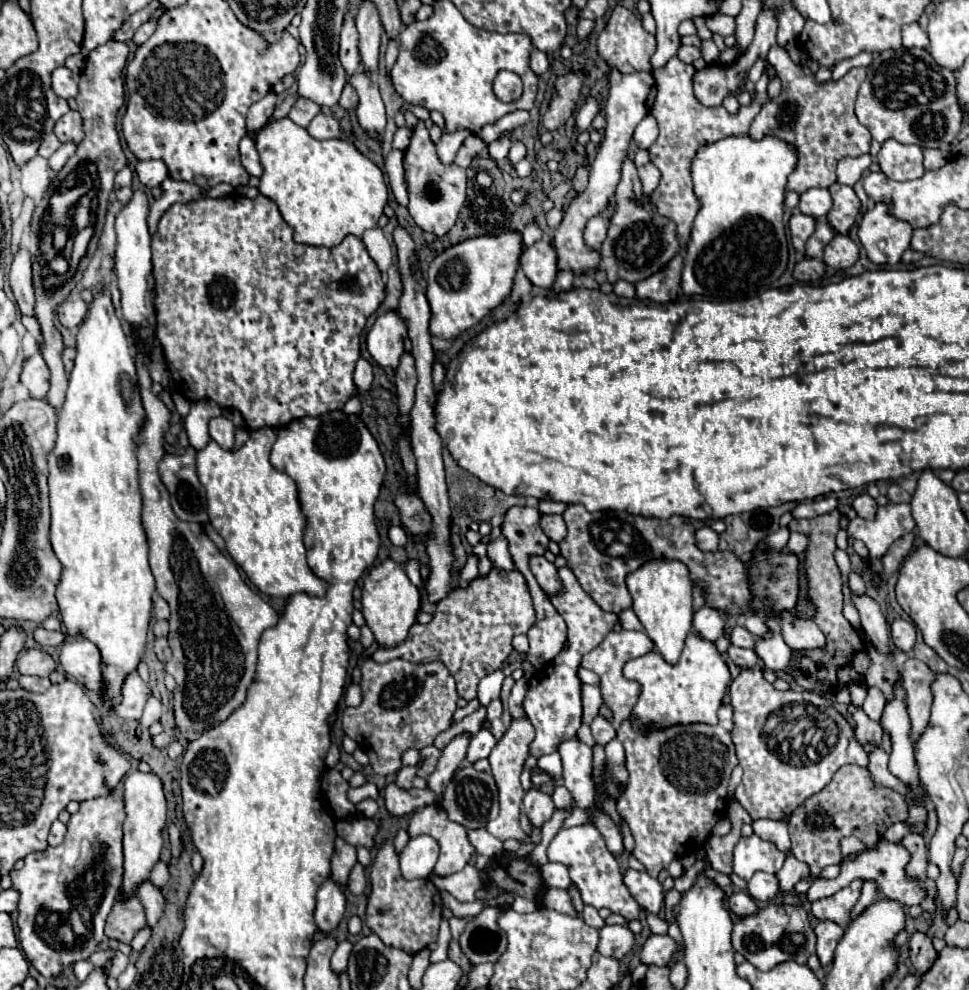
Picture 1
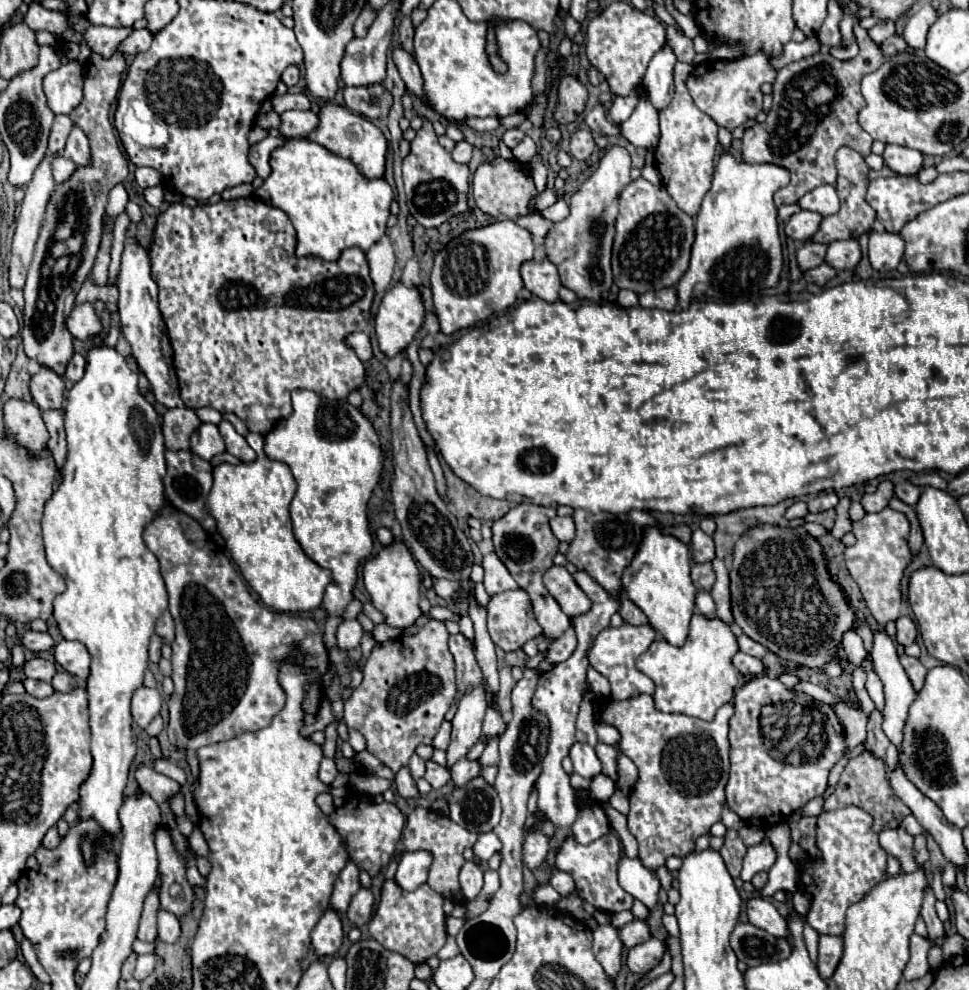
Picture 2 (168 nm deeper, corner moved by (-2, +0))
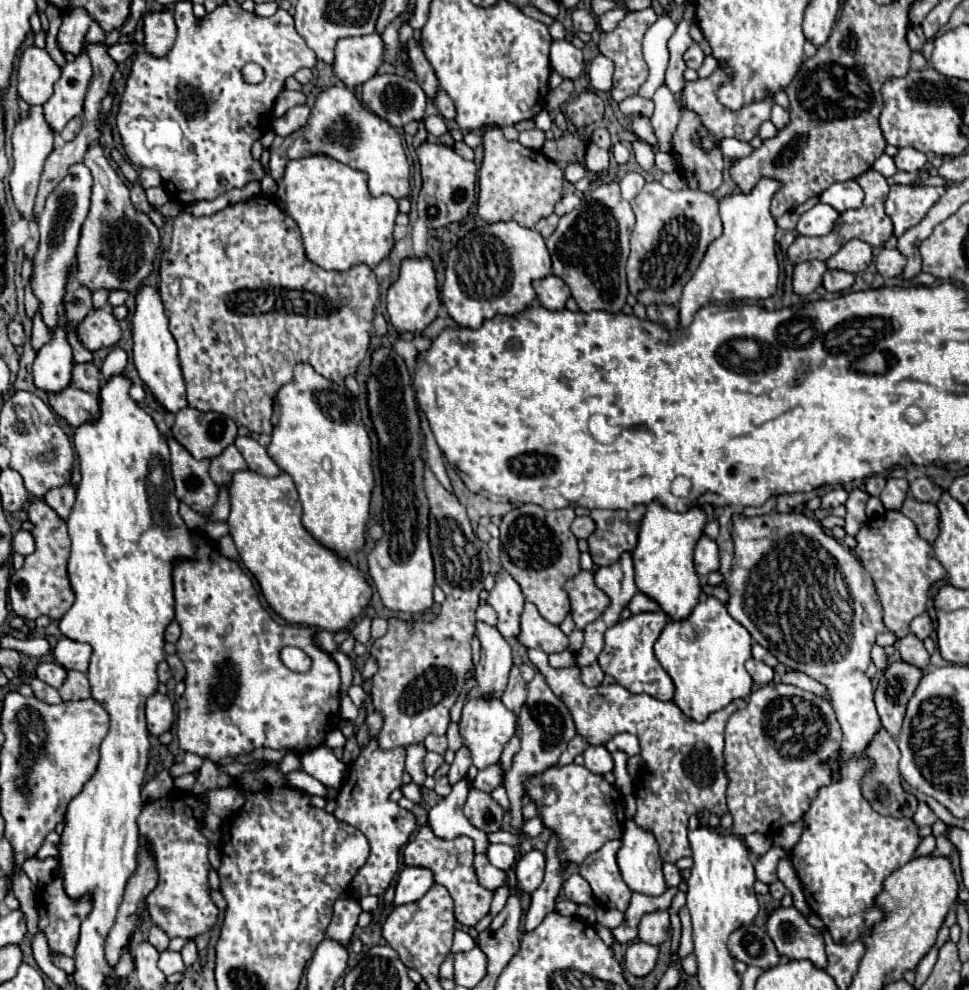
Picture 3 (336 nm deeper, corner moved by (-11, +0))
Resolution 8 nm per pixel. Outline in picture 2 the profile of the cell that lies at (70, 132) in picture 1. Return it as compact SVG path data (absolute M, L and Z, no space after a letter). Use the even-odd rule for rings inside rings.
M73 126L63 154L67 158L71 158L75 164L89 164L89 158L91 158L89 142L87 142L87 136L83 134L83 130L79 130L79 126Z

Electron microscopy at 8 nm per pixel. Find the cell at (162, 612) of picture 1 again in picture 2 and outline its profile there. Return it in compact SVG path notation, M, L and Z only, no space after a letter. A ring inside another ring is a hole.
M165 610L165 612L161 614L161 618L157 620L155 632L157 632L159 636L163 636L163 638L167 640L167 644L173 640L173 636L175 636L175 626L173 626L173 618L171 618L171 614L169 614L167 610Z

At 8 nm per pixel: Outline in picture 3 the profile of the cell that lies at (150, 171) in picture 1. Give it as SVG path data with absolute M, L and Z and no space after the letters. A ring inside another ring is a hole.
M140 170L138 174L138 182L144 186L144 188L152 188L152 186L160 186L162 184L162 178L156 170Z

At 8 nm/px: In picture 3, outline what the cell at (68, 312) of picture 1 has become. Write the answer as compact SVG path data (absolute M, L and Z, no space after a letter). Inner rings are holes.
M108 308L92 310L84 322L78 326L78 340L90 352L100 348L114 348L122 336L118 320L112 316Z

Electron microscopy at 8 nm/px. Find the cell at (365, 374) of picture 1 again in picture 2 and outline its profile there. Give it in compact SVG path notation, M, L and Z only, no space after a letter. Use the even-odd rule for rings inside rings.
M355 332L355 334L351 334L349 338L347 338L347 342L353 346L353 350L357 352L357 356L359 356L359 360L361 362L367 362L367 360L371 360L371 342L369 342L369 336L365 334L365 332Z

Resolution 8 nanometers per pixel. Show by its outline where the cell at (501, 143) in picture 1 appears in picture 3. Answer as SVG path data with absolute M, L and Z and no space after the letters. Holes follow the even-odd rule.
M534 128L534 130L526 130L526 132L520 132L520 140L518 140L522 146L526 148L532 148L532 150L540 150L542 144L546 142L546 132Z

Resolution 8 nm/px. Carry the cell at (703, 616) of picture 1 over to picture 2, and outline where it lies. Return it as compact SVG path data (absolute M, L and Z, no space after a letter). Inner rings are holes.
M697 592L695 608L697 608L697 614L701 614L705 618L715 618L715 602L709 592Z

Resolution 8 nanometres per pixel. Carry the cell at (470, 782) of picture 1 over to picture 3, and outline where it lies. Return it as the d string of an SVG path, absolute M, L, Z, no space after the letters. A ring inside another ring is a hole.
M472 788L470 794L468 794L468 800L464 804L464 814L466 814L466 818L470 820L472 826L476 826L476 828L484 830L486 834L490 834L490 832L500 830L504 808L500 808L490 798L490 794Z

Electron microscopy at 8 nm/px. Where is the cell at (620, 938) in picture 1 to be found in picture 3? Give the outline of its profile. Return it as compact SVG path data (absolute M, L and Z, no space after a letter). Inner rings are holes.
M656 910L652 914L646 914L640 922L640 934L638 938L648 944L662 944L668 938L670 932L670 914L668 910Z

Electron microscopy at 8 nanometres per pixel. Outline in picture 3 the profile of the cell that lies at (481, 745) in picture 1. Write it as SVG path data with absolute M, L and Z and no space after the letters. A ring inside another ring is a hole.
M462 778L458 784L452 786L450 796L440 800L430 810L428 826L432 826L432 832L444 840L452 840L456 836L470 836L476 844L476 854L480 854L488 848L488 840L486 834L482 830L476 830L462 812L468 792L470 792L470 782Z

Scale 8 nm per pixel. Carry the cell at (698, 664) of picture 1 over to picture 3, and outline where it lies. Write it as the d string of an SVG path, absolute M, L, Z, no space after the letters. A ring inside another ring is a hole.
M708 596L704 604L696 604L686 620L670 620L654 644L656 658L674 680L674 704L696 722L704 722L712 712L750 694L752 678L744 668L744 662L750 658L750 648L750 632L714 596Z

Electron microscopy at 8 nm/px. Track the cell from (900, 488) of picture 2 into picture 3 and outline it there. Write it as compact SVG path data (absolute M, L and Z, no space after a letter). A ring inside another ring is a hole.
M922 476L922 478L916 478L910 482L910 496L920 502L936 504L942 496L942 488L938 484L934 484L928 476Z

